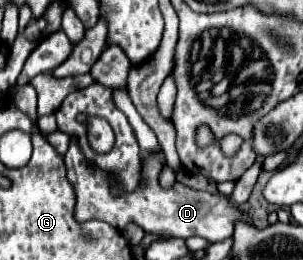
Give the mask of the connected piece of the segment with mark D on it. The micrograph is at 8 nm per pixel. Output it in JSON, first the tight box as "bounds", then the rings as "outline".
{"bounds":[65,137,249,243],"outline":[[[71,137],[69,149],[65,153],[65,165],[67,165],[67,177],[71,177],[71,183],[75,185],[77,193],[77,205],[75,205],[75,217],[79,223],[85,223],[89,219],[101,219],[113,225],[115,229],[125,229],[129,223],[135,223],[145,233],[157,233],[165,237],[205,237],[211,243],[223,241],[233,235],[233,223],[235,221],[249,221],[235,205],[231,205],[229,199],[217,197],[205,191],[195,191],[191,187],[185,187],[183,183],[175,181],[173,187],[163,189],[159,183],[159,175],[165,165],[165,153],[145,153],[141,159],[141,181],[135,191],[119,193],[115,195],[115,179],[117,175],[113,171],[101,169],[93,163],[89,163],[79,149],[77,137]]]}

